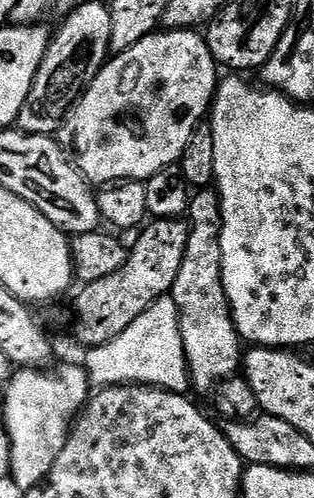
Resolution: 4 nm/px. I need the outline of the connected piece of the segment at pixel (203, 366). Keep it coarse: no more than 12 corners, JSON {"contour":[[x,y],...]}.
{"contour":[[189,198],[171,296],[189,380],[216,390],[242,368],[221,278],[221,200]]}

